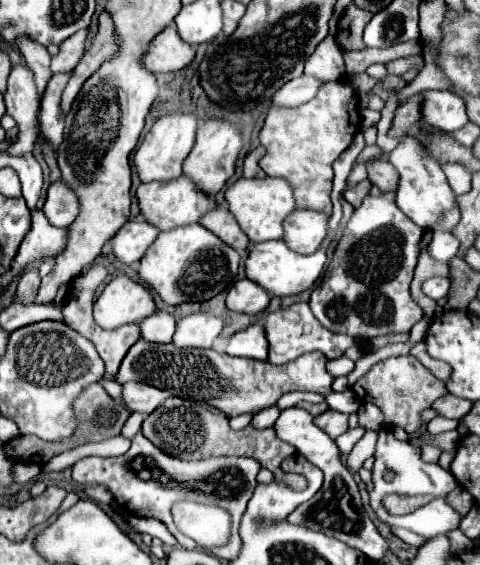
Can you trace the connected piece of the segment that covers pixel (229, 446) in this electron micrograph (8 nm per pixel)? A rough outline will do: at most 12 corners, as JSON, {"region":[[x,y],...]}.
{"region":[[168,398],[142,434],[180,460],[248,456],[278,480],[296,450],[272,428],[232,430],[204,402]]}

